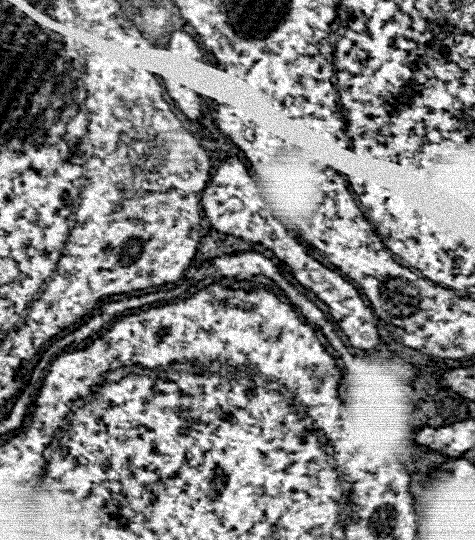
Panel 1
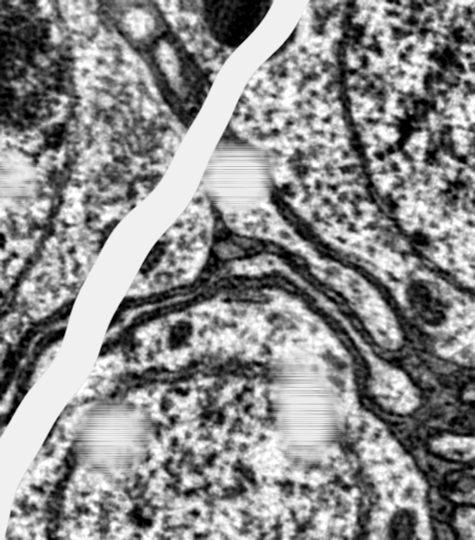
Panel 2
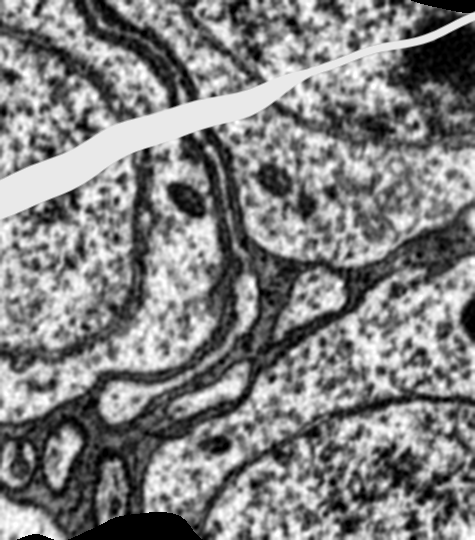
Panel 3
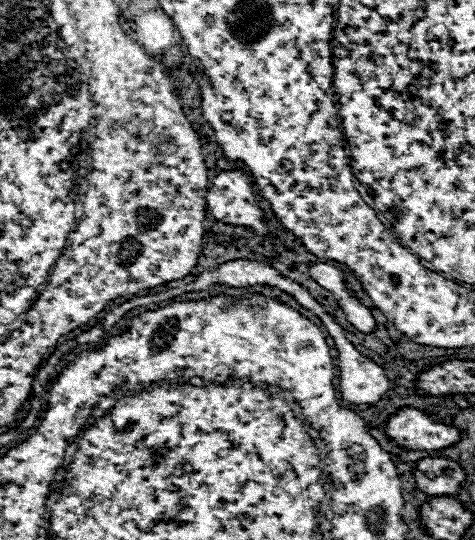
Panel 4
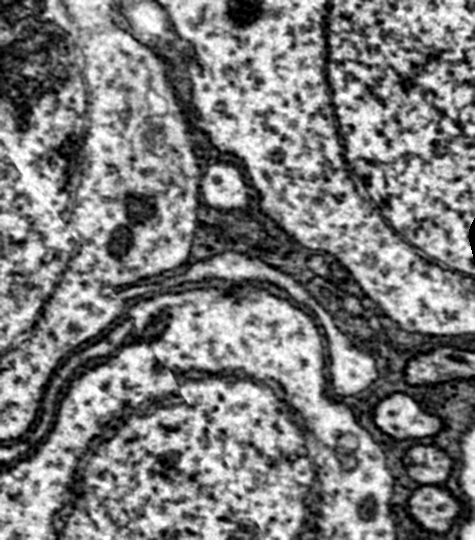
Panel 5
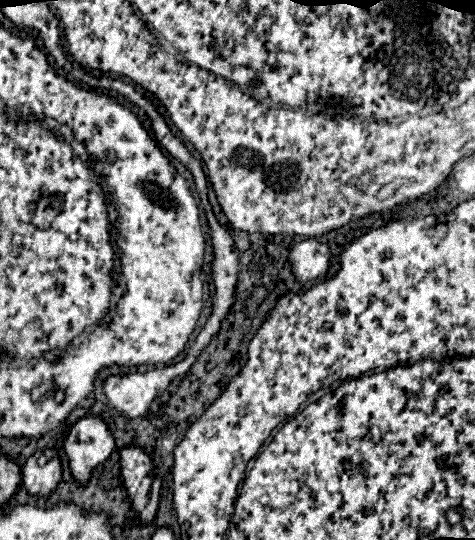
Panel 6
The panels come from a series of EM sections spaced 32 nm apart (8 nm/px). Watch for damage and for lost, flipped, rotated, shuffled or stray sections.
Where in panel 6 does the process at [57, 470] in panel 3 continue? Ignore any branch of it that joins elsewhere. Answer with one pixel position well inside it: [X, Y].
[89, 443]

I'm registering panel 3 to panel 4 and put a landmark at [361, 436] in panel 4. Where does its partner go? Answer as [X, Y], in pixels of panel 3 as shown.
[65, 389]

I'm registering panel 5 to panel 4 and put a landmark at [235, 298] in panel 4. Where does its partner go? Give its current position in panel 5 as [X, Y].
[228, 287]

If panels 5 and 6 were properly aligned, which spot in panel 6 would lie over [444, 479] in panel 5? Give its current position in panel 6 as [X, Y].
[28, 494]

